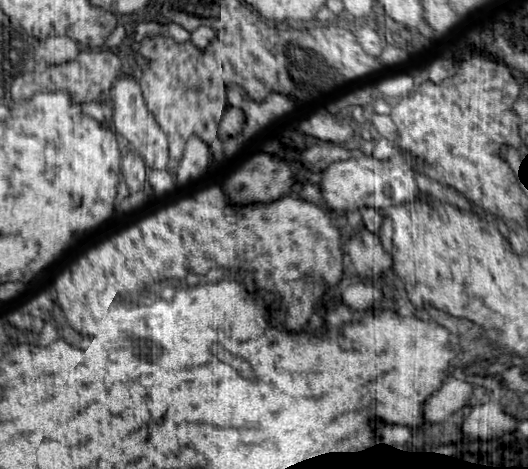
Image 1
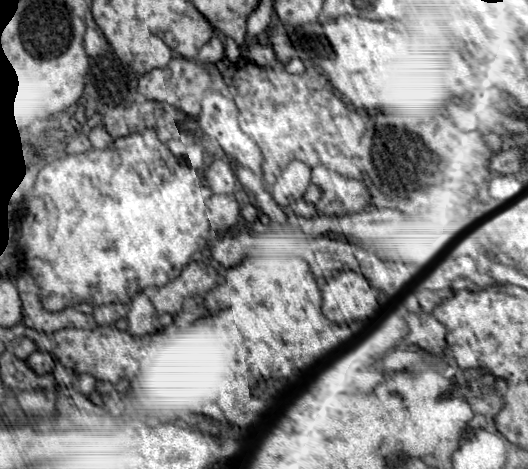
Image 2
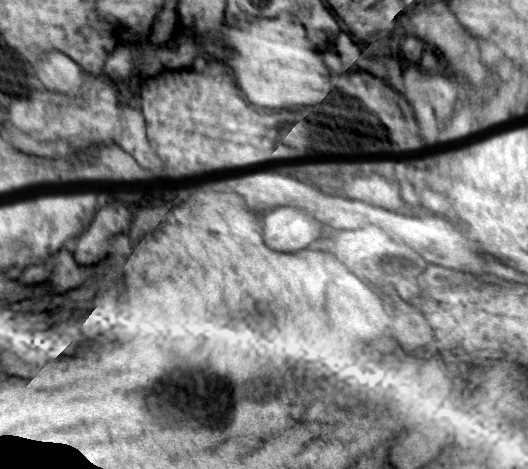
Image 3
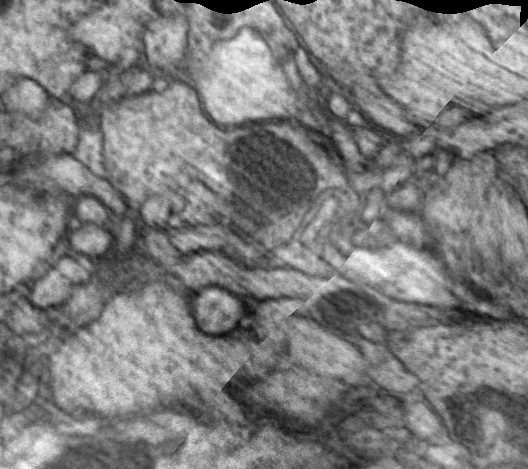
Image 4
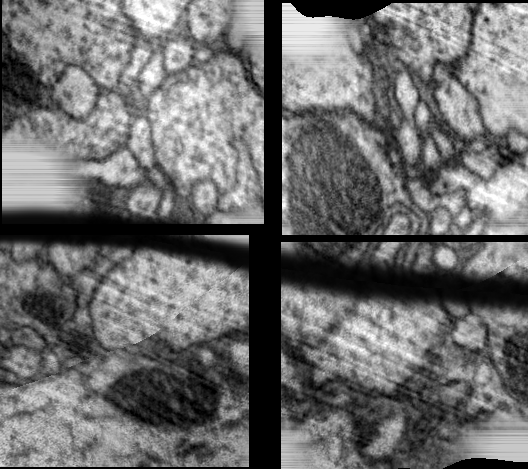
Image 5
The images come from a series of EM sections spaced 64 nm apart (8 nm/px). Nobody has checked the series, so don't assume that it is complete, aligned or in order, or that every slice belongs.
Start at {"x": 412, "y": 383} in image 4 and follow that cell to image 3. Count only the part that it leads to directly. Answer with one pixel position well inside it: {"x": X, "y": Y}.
{"x": 411, "y": 329}

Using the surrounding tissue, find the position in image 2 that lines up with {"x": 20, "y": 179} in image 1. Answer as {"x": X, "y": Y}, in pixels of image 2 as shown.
{"x": 106, "y": 199}

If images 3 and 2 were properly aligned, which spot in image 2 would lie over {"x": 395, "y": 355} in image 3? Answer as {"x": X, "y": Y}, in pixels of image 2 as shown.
{"x": 417, "y": 368}

